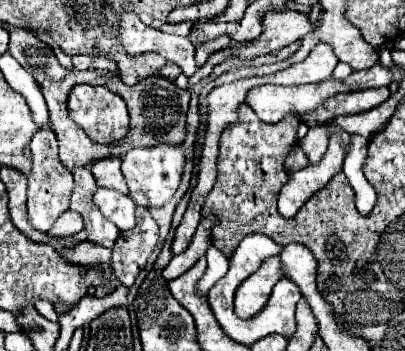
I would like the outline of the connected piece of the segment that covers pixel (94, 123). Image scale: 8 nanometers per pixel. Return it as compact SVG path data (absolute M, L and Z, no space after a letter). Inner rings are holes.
M74 87L68 95L68 117L80 126L84 132L96 143L116 143L126 137L128 133L128 111L122 107L116 95L108 93L104 87Z

